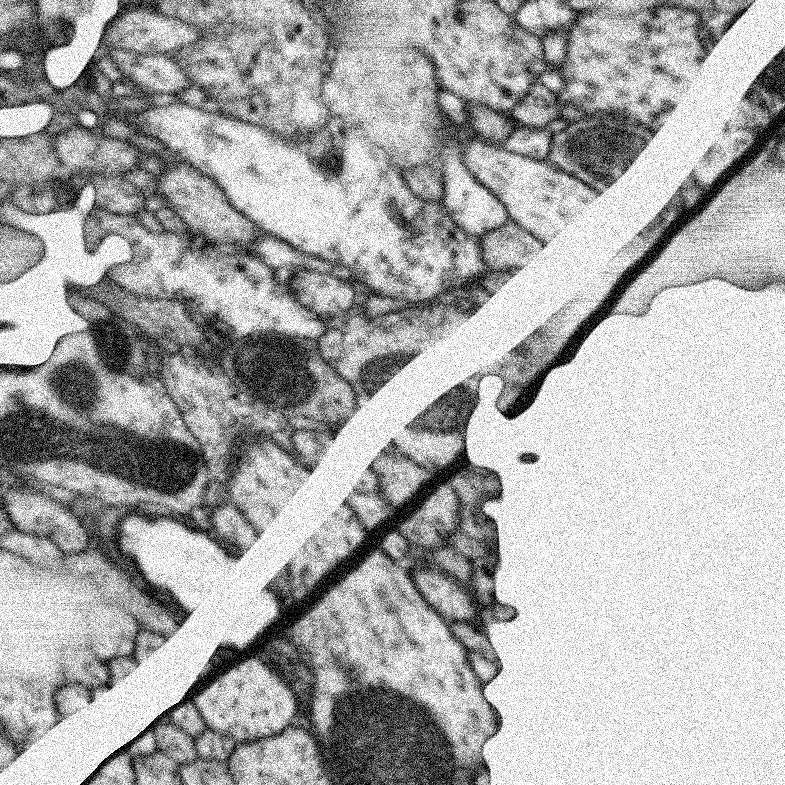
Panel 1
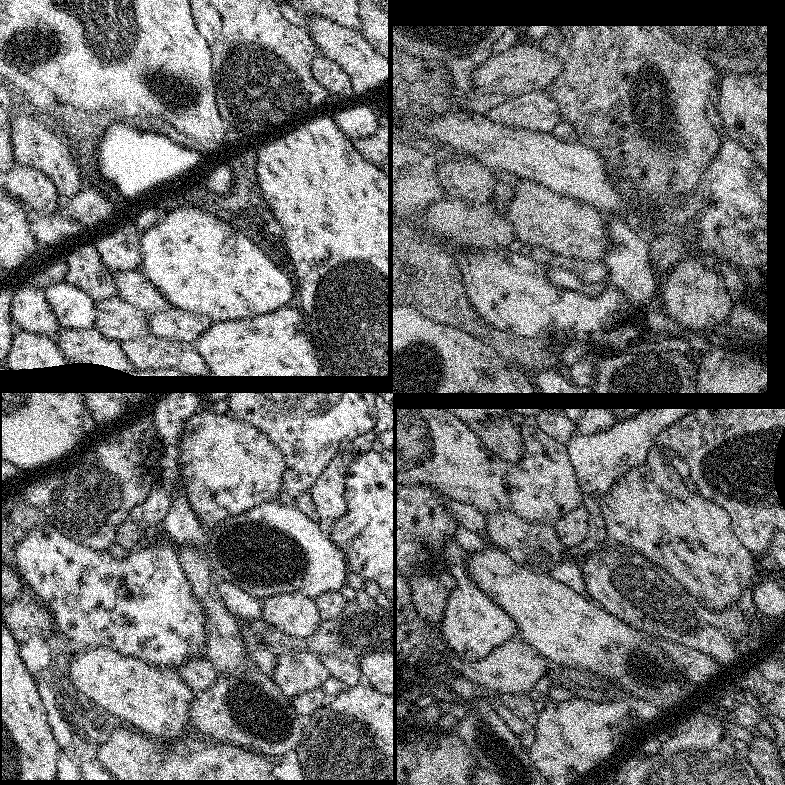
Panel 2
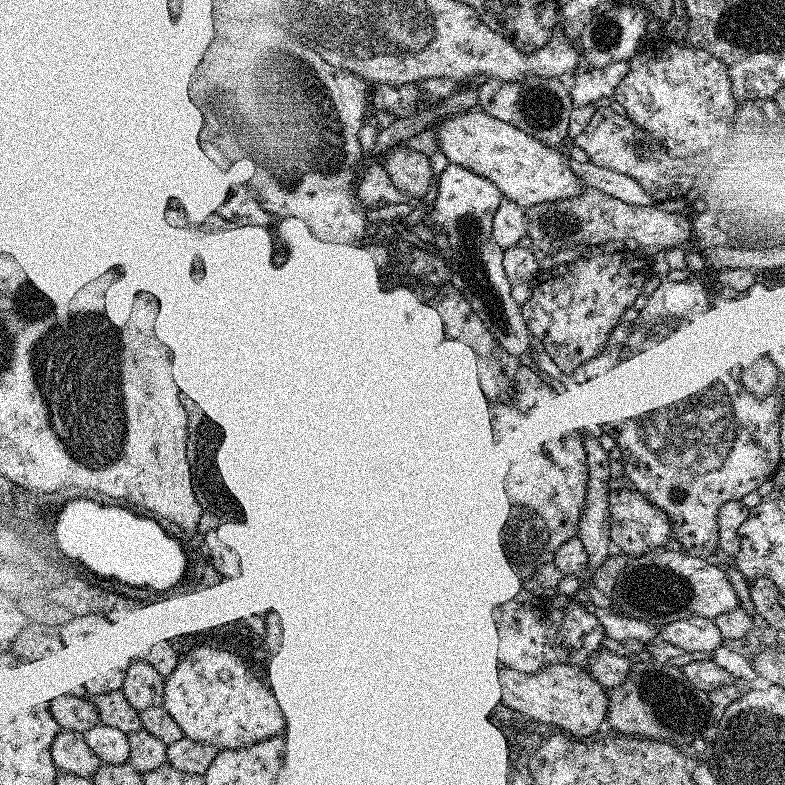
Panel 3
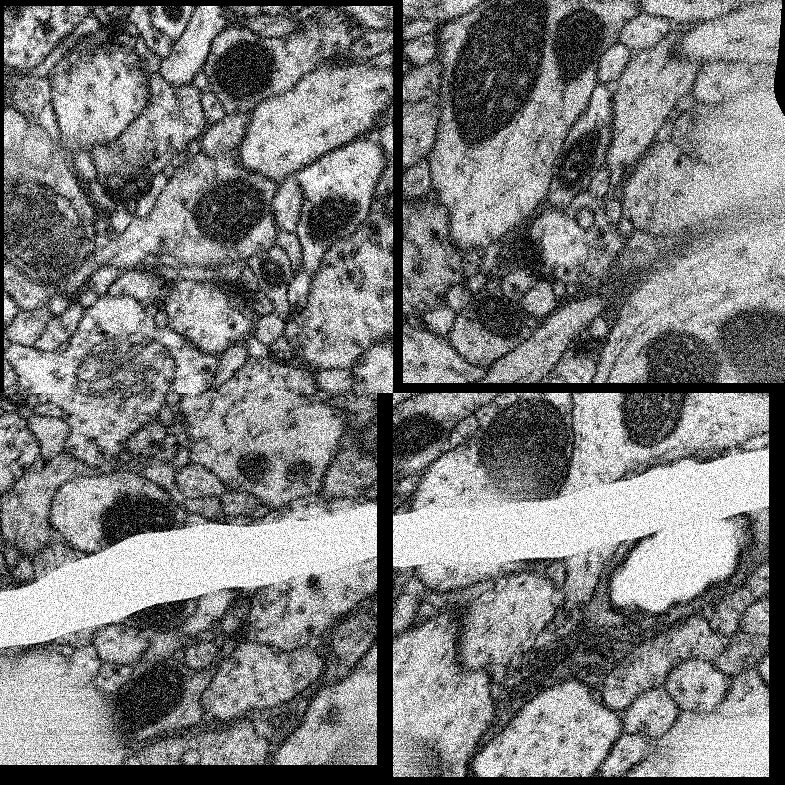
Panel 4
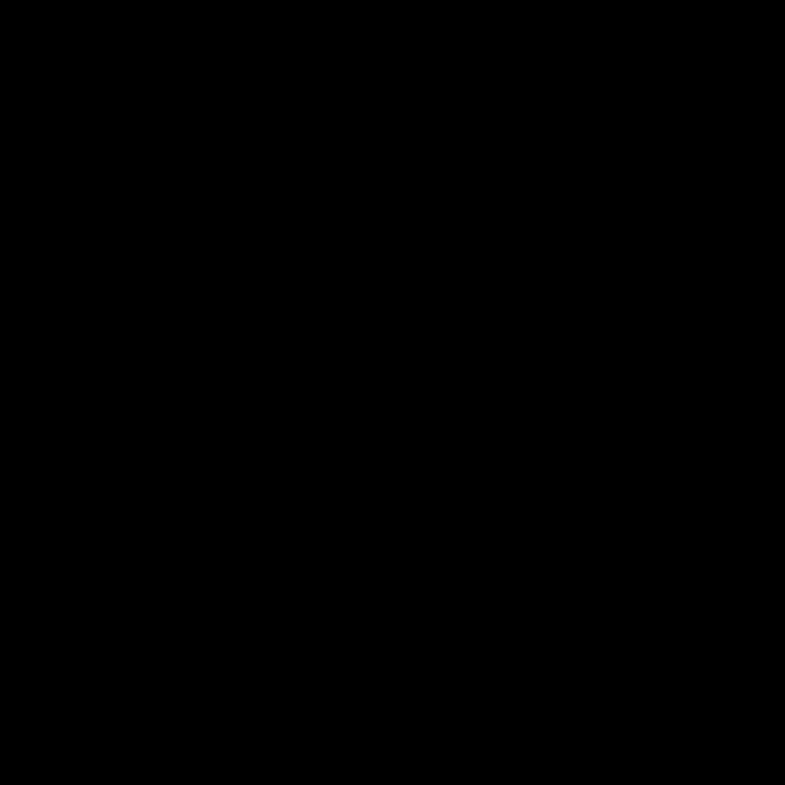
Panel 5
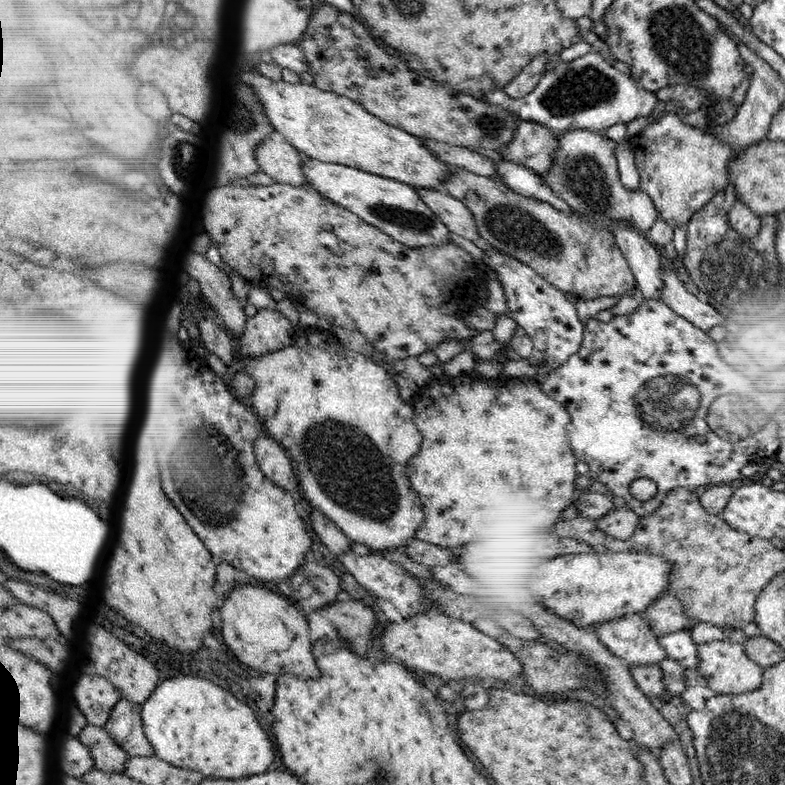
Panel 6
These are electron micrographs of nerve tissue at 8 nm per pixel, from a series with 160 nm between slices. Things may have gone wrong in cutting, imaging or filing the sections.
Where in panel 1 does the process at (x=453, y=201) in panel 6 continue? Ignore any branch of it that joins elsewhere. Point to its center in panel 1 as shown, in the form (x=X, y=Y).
(x=513, y=246)

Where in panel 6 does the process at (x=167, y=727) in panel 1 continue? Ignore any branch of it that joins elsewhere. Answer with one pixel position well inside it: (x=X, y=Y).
(x=111, y=757)

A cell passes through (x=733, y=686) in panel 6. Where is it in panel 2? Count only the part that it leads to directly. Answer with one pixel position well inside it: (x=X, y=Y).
(x=388, y=673)

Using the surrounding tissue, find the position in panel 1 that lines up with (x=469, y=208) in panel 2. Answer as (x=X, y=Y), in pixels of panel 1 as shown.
(x=76, y=167)

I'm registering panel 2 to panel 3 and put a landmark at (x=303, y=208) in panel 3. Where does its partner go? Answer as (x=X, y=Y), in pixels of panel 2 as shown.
(x=667, y=248)

